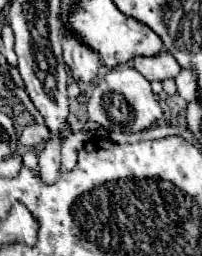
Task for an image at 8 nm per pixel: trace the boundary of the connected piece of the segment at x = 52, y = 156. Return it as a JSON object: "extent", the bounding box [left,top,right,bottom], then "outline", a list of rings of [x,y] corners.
{"extent":[40,136,62,182],"outline":[[[58,136],[50,138],[42,152],[40,152],[40,176],[46,180],[46,182],[54,182],[58,180],[60,176],[60,146],[62,146],[62,140]]]}

